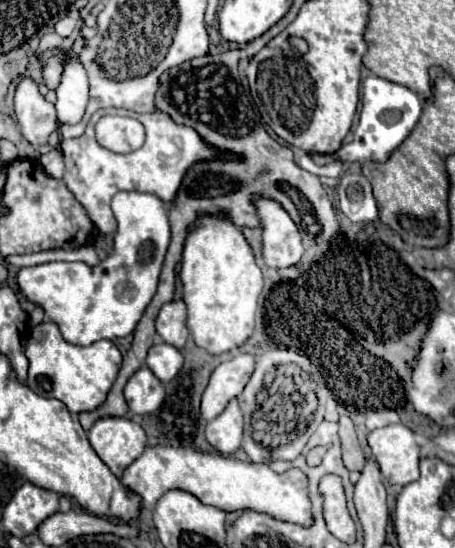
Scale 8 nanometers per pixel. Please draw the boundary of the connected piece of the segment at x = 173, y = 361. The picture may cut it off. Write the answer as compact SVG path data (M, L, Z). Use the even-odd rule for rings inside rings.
M155 344L149 348L149 354L147 354L147 366L149 370L163 382L171 382L179 370L183 368L183 354L175 348L175 346L169 346L169 344Z

